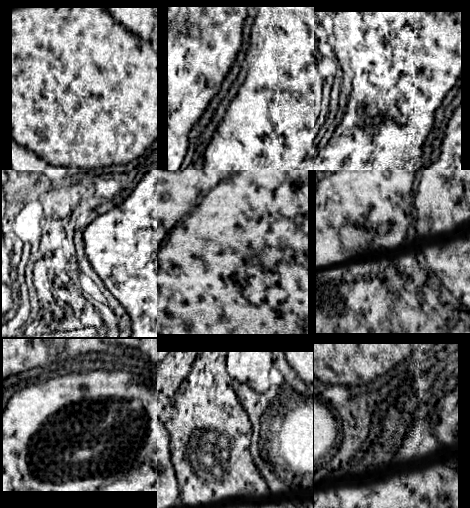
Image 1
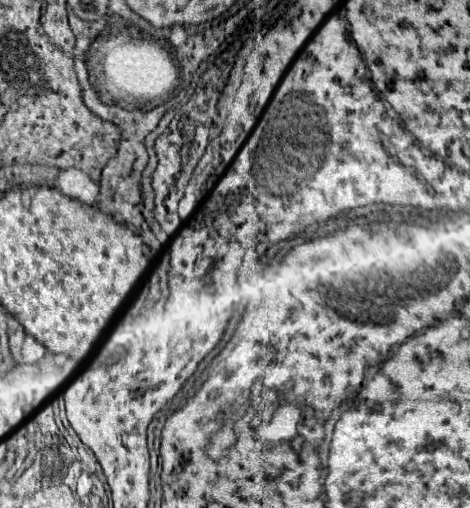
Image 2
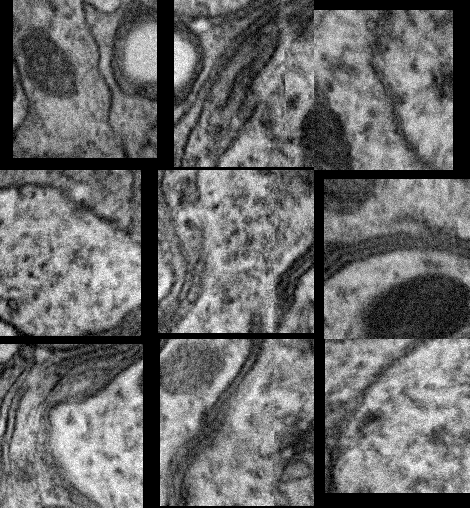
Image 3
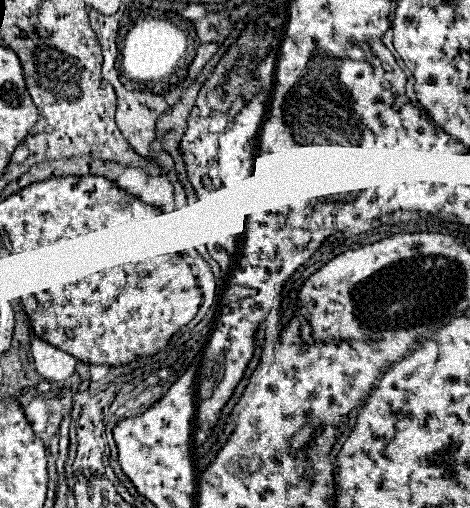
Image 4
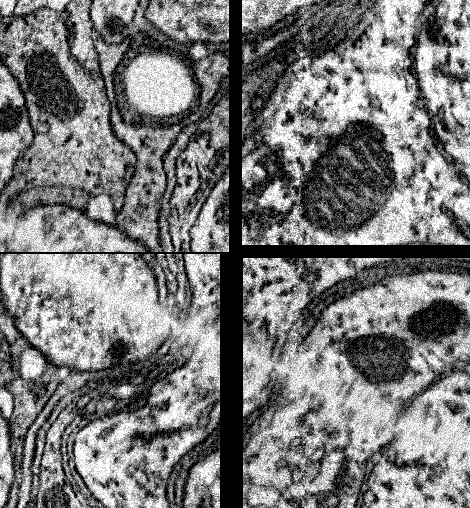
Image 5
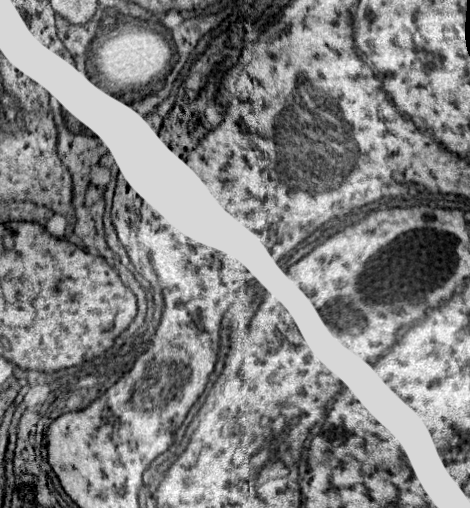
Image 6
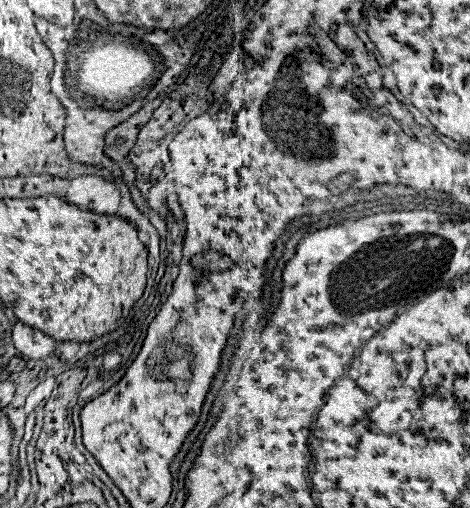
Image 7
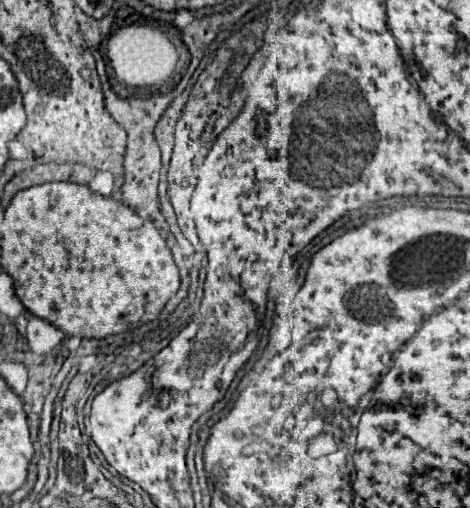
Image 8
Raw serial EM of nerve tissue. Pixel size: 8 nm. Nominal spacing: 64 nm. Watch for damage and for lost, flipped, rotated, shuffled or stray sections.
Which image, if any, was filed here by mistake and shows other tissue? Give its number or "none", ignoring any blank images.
none

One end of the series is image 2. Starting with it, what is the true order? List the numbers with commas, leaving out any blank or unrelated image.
2, 5, 8, 6, 3, 4, 7, 1

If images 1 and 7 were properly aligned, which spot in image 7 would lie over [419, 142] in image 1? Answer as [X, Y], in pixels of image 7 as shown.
[258, 294]

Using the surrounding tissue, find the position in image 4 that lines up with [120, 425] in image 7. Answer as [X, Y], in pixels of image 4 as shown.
[164, 443]

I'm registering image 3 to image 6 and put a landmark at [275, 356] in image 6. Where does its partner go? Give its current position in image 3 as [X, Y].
[306, 359]

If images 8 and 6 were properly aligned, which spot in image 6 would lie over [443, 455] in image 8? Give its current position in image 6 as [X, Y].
[399, 489]

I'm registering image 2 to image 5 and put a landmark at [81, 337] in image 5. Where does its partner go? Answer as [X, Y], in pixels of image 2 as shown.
[81, 324]

